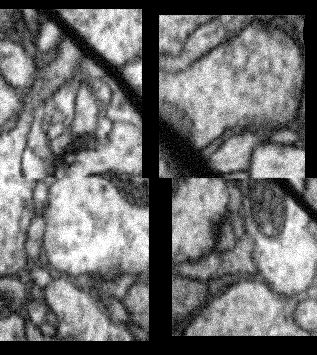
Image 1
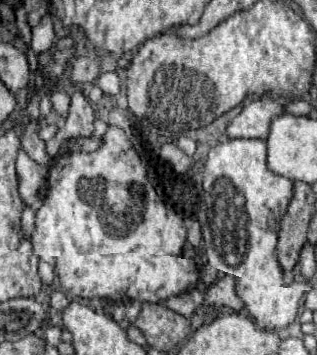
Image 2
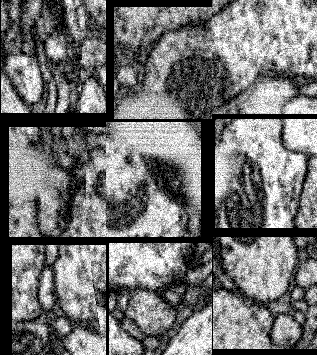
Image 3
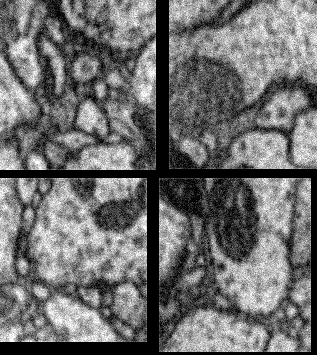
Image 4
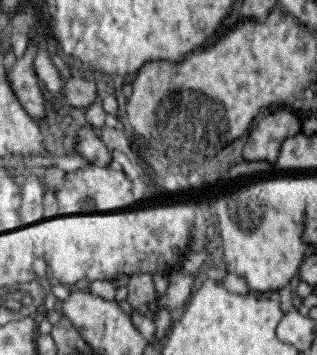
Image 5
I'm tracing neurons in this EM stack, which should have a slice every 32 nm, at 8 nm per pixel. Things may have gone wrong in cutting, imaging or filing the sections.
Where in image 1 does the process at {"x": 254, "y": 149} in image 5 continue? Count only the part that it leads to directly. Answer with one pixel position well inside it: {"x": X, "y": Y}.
{"x": 231, "y": 157}

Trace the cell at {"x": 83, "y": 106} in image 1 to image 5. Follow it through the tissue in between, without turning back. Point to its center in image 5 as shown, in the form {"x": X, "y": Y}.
{"x": 93, "y": 149}

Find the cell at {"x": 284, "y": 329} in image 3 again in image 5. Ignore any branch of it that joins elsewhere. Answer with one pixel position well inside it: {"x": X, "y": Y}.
{"x": 299, "y": 331}

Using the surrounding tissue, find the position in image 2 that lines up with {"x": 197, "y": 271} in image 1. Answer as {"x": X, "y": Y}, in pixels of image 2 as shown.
{"x": 181, "y": 305}

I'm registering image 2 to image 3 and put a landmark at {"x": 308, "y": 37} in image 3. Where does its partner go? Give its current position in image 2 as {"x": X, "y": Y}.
{"x": 297, "y": 56}

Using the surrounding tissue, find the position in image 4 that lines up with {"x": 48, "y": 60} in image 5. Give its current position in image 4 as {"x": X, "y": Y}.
{"x": 50, "y": 36}

